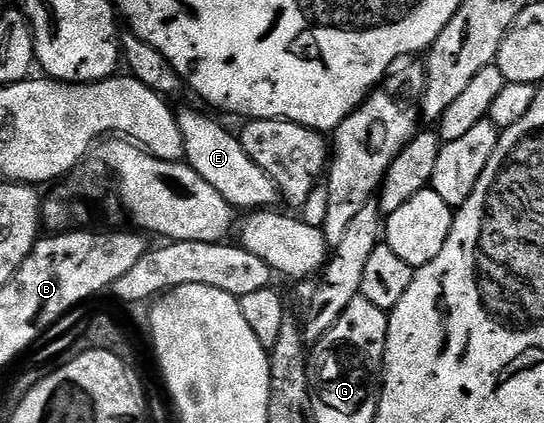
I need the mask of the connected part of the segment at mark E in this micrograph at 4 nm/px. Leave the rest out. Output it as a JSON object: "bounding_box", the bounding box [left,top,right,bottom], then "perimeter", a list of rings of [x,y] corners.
{"bounding_box":[177,109,277,211],"perimeter":[[[179,109],[177,113],[179,127],[181,129],[181,139],[183,140],[183,155],[186,164],[190,165],[209,187],[214,187],[232,207],[239,211],[259,211],[264,207],[271,207],[277,201],[277,190],[275,185],[245,155],[241,147],[238,136],[227,129],[222,129],[211,117],[206,117],[203,113],[198,113],[195,109]]]}

